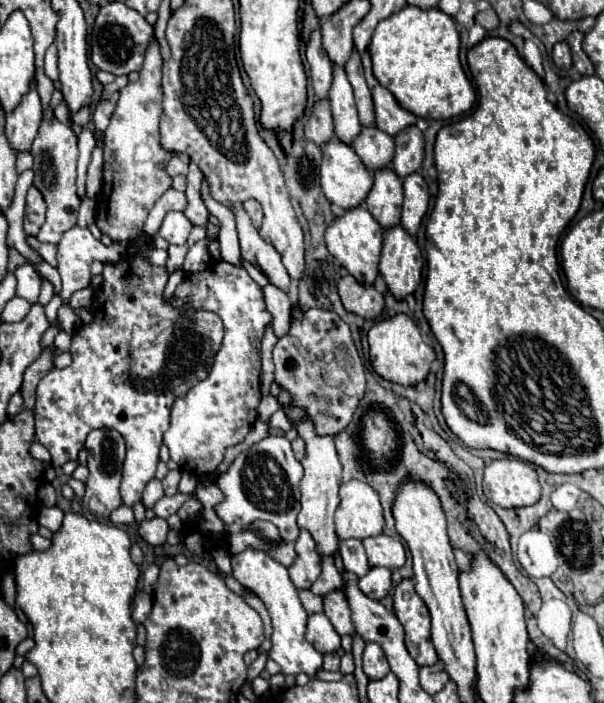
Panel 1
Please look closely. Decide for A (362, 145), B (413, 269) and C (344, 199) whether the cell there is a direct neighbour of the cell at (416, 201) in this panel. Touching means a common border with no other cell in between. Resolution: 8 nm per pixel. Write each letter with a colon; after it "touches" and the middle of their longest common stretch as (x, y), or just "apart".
A: apart
B: touches (406, 231)
C: apart

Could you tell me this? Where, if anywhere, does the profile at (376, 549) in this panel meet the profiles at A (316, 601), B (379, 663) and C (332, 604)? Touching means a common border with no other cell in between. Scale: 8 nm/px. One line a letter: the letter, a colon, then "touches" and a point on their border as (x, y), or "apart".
A: apart
B: apart
C: apart

